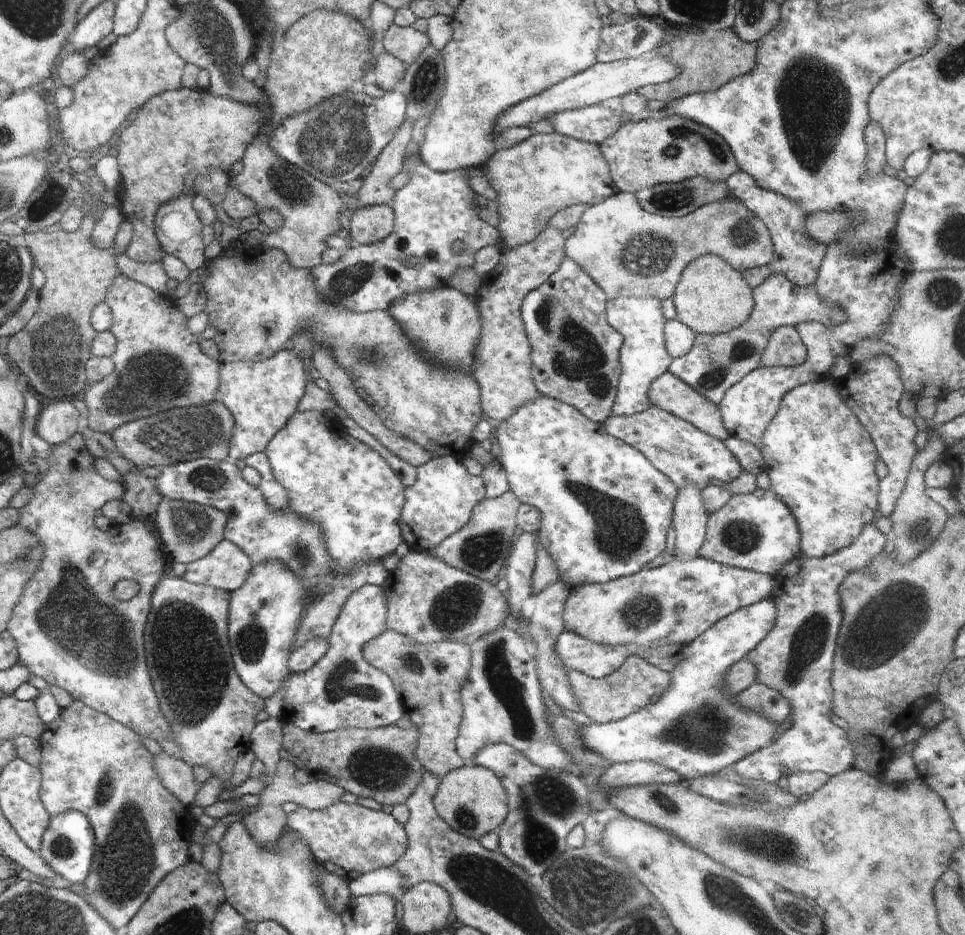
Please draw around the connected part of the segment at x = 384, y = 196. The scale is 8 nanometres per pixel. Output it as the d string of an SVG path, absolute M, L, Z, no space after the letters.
M404 120L399 132L363 175L362 186L354 197L353 206L391 206L396 191L390 187L390 180L401 172L403 162L407 159L406 148L411 140L412 124L414 123Z

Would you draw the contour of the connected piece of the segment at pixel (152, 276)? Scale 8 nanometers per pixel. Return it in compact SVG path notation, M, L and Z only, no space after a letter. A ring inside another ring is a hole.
M125 254L116 255L116 264L122 274L131 279L147 285L160 294L167 294L167 275L162 261L158 262L138 262L128 258Z

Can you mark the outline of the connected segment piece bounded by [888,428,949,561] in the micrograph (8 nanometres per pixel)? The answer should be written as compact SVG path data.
M934 428L927 430L927 442L913 458L912 468L908 475L904 492L898 497L892 514L889 515L892 521L892 530L888 536L889 545L897 554L897 561L911 561L917 554L926 550L936 537L944 530L949 514L944 507L928 498L925 491L925 472L928 467L936 462L938 458L943 459L947 446L938 437L933 437Z

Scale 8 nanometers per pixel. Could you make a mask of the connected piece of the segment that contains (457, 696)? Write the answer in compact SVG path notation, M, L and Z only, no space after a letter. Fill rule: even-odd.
M392 629L370 639L362 649L364 658L382 669L400 695L404 714L420 712L419 740L415 757L426 771L441 779L467 762L457 753L455 740L463 715L460 689L471 667L471 648L456 641L423 645Z

